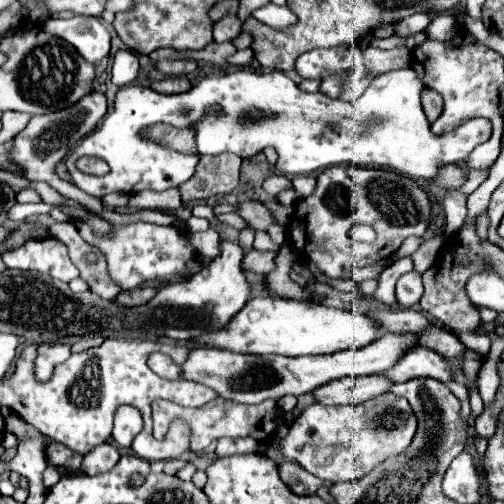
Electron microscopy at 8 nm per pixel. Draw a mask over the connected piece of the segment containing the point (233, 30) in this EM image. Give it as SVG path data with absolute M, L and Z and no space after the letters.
M225 16L213 26L213 40L215 42L225 42L233 40L241 32L241 20L237 16Z

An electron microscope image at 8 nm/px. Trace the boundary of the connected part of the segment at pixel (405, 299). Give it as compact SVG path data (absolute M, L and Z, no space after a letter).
M411 270L407 274L403 274L397 282L397 302L403 308L411 308L419 302L419 298L423 296L423 282L421 282L421 274Z

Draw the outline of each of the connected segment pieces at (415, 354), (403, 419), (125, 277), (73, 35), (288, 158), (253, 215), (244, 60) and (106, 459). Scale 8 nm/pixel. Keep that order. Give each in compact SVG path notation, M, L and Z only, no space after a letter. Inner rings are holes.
M423 346L409 350L391 370L385 372L385 376L391 378L393 382L407 382L413 378L433 378L447 384L455 380L447 360L441 354Z
M387 392L359 406L325 406L311 404L293 422L280 443L281 454L291 456L303 470L325 482L359 480L383 460L403 452L417 430L415 414L405 398Z
M67 214L69 222L73 222L79 230L79 234L93 246L97 246L109 262L109 274L123 290L135 290L141 288L147 282L153 282L153 278L177 278L187 280L191 278L191 270L187 268L189 260L197 260L197 250L191 244L191 234L185 230L179 230L175 226L157 226L147 222L135 222L135 224L121 224L111 226L107 234L95 234L95 230L89 226L85 218Z
M73 16L69 20L49 18L43 24L43 30L73 44L79 50L79 54L91 64L97 64L101 58L109 54L111 38L99 18L91 16Z
M401 68L393 72L385 72L377 76L371 86L365 90L365 94L357 102L345 102L341 98L329 98L321 92L309 94L303 92L289 76L283 72L267 72L267 74L255 74L251 70L237 70L231 74L215 74L207 76L201 82L197 82L191 90L183 94L159 94L151 88L143 86L125 86L117 92L113 112L107 114L99 128L95 128L91 134L81 140L81 144L67 156L65 164L71 174L71 182L81 188L83 192L101 198L111 192L123 192L123 194L137 194L143 190L155 190L163 192L175 186L181 186L187 182L201 160L201 156L219 156L225 152L233 152L241 158L251 158L265 150L267 146L273 146L279 152L277 170L281 174L309 174L315 170L325 170L329 166L339 164L355 164L355 166L373 166L373 168L395 168L397 172L413 178L413 180L433 180L439 170L447 164L461 164L467 160L467 156L473 152L475 146L489 140L489 120L485 118L473 118L457 126L455 130L447 134L433 134L429 120L425 118L425 112L421 108L421 90L423 82L417 78L417 74L411 68ZM219 106L219 114L209 114L207 108ZM153 124L171 124L179 128L195 128L195 140L197 140L197 154L181 154L177 150L169 150L167 146L153 142L143 136L143 130L147 130ZM81 156L99 156L109 164L109 174L101 178L91 178L87 174L81 174L75 168L75 160Z
M239 202L239 216L259 232L269 232L269 228L277 224L275 214L261 202Z
M247 48L247 50L237 50L233 56L227 58L227 62L233 64L233 66L249 66L251 60L253 60L253 50L251 50L251 48Z
M99 444L95 446L87 456L83 456L83 464L81 464L81 470L89 476L93 474L101 474L101 472L107 472L111 470L117 462L119 462L121 454L115 446L111 444Z

